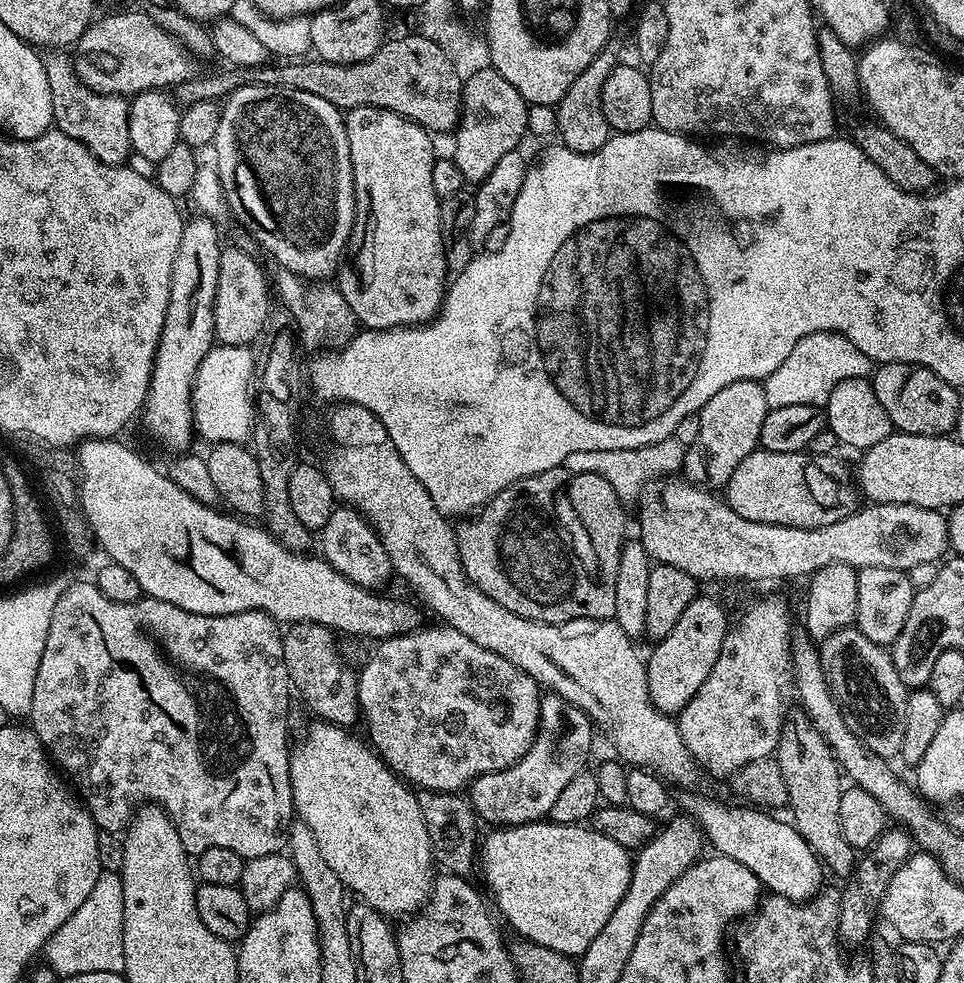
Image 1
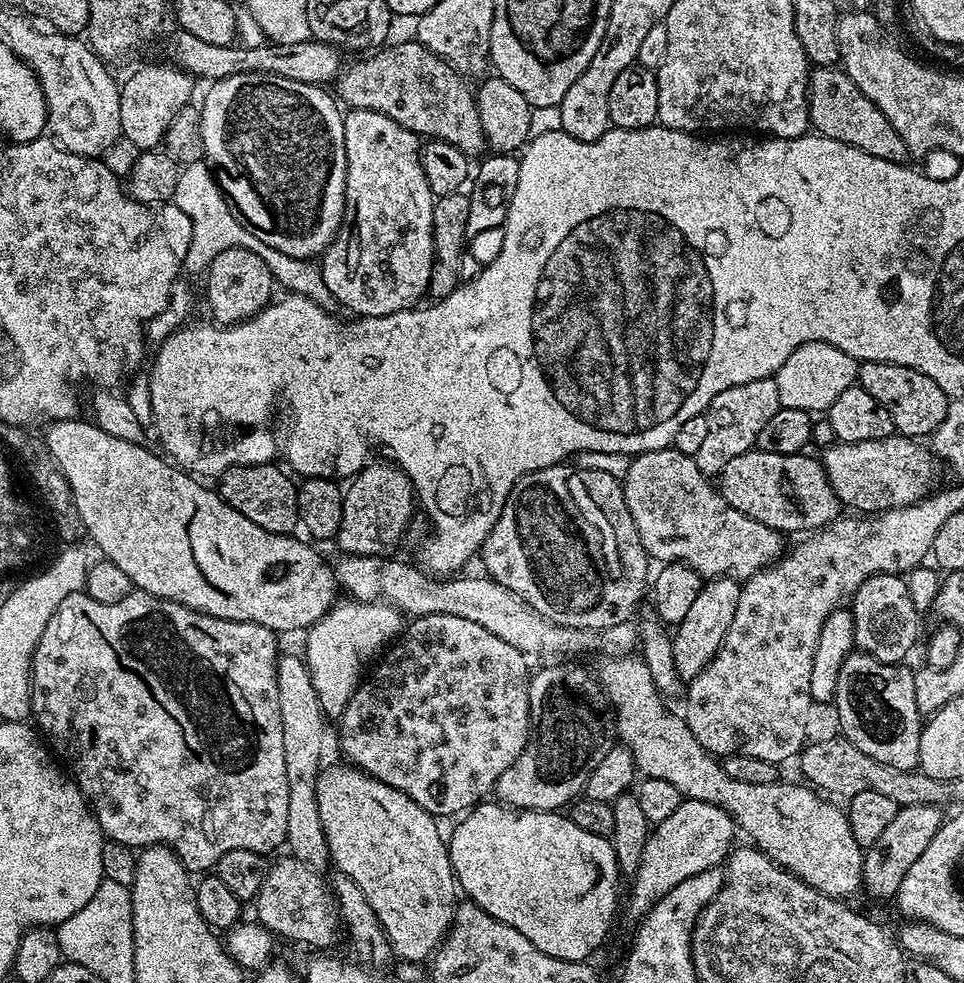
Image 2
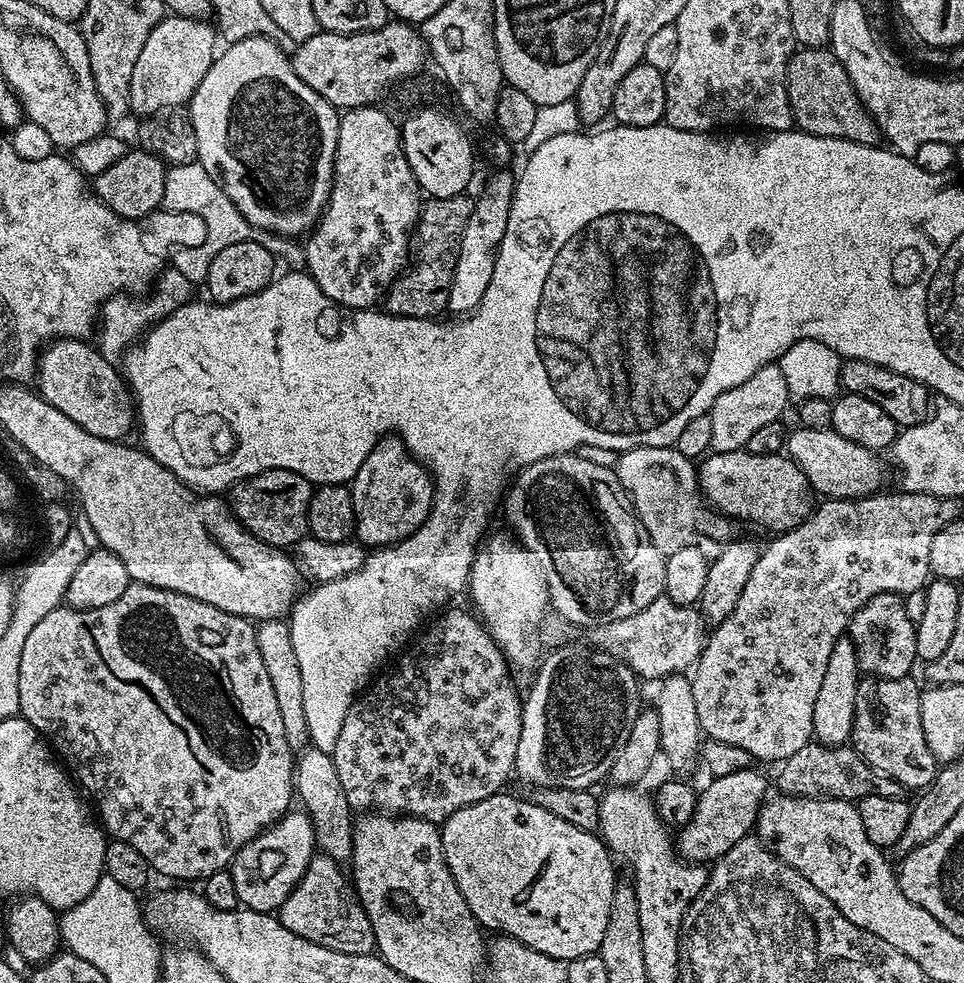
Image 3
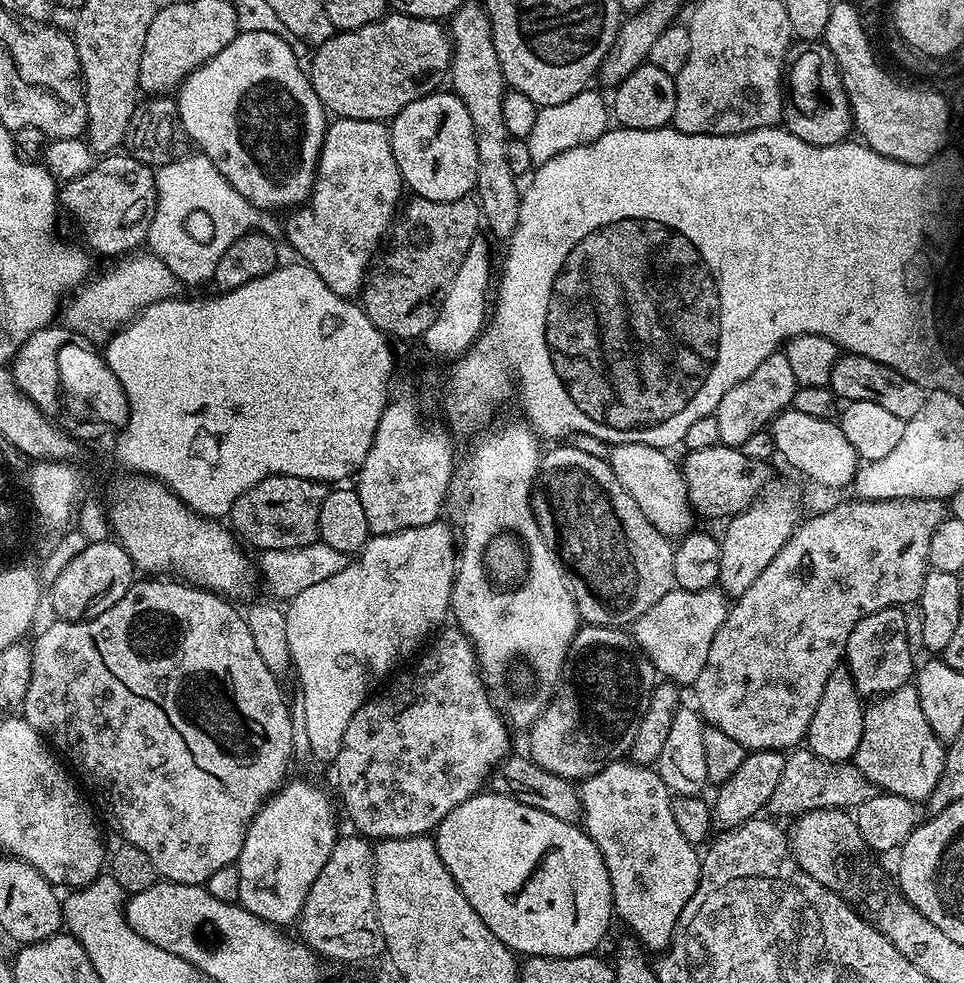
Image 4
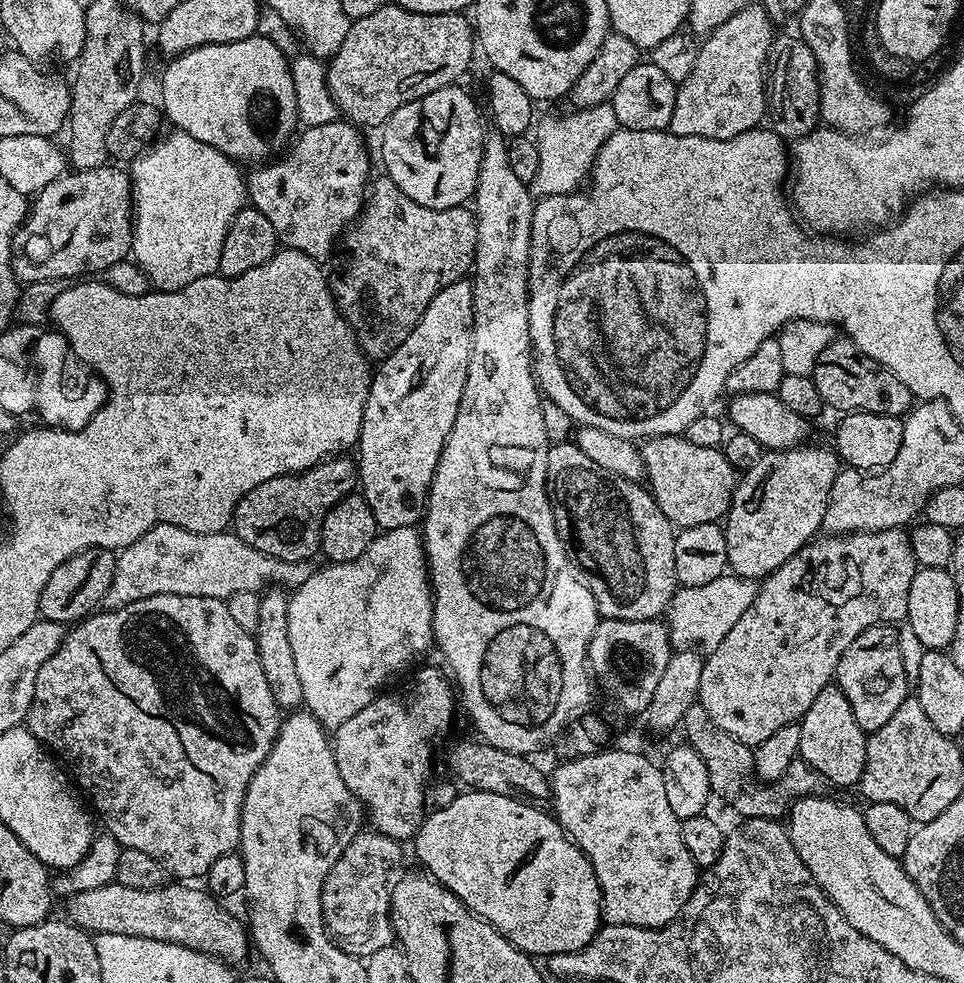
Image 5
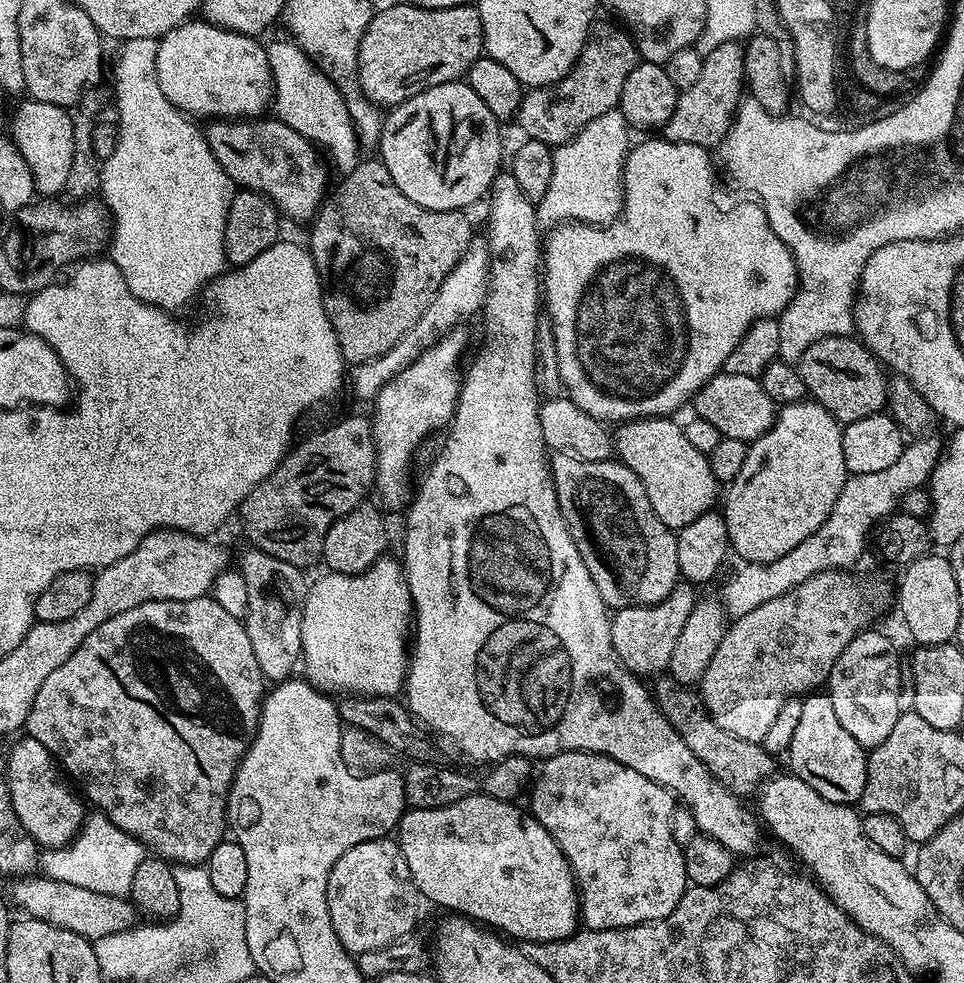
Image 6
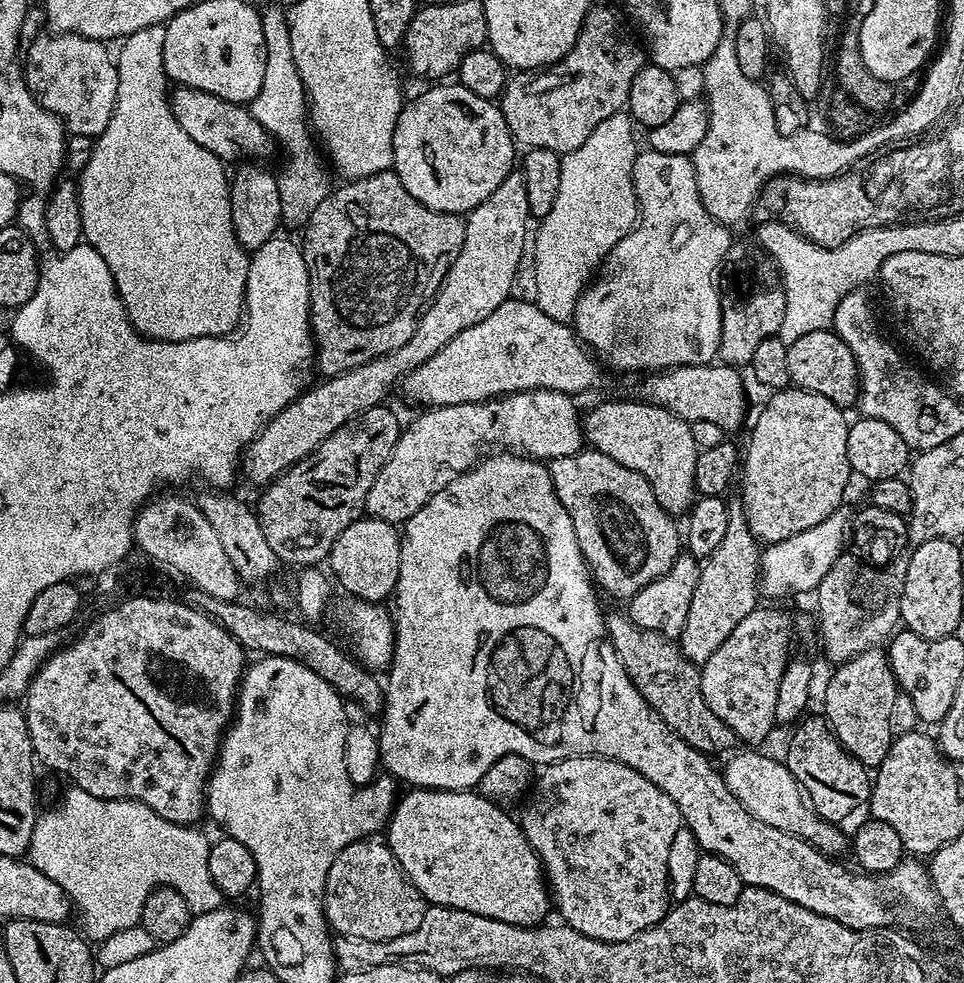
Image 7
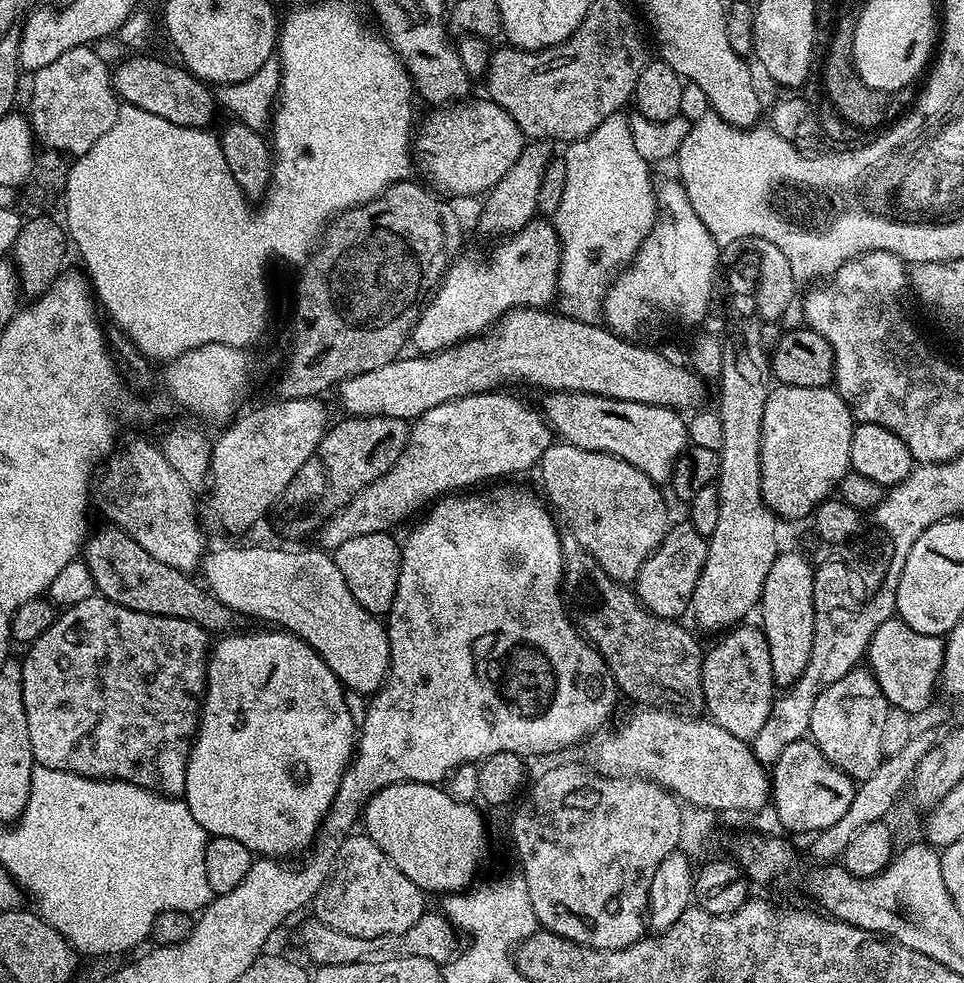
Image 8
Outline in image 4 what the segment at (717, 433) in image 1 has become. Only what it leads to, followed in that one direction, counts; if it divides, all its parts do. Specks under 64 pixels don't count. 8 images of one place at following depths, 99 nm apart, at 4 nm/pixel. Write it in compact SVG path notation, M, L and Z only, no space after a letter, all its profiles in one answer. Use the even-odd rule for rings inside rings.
M782 350L770 354L770 358L750 374L750 378L742 378L742 382L730 386L730 390L722 394L722 402L718 402L714 413L720 443L727 444L729 448L739 448L750 434L765 431L774 417L791 405L797 387L790 362L786 362L786 354Z

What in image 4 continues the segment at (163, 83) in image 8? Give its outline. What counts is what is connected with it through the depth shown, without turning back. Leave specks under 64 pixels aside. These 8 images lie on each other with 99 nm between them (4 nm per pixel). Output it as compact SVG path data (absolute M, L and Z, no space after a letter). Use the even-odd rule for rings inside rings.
M345 116L333 119L324 134L324 145L316 167L312 194L303 206L287 213L288 221L284 220L282 224L283 235L288 235L289 246L300 255L297 257L312 268L314 274L318 274L318 278L322 278L322 282L326 282L326 286L334 290L334 294L345 298L355 297L355 292L357 295L364 287L370 265L377 255L376 247L379 244L381 247L394 223L398 205L401 203L400 188L402 192L398 162L394 162L389 125L383 120L363 120Z

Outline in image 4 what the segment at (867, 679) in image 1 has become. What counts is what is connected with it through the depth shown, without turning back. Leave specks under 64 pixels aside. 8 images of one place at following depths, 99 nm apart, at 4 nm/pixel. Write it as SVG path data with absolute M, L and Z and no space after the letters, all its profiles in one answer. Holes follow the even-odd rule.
M905 686L873 699L865 707L862 742L858 742L854 763L880 792L924 802L942 778L945 751L945 745L930 730L926 714L922 714L918 690Z

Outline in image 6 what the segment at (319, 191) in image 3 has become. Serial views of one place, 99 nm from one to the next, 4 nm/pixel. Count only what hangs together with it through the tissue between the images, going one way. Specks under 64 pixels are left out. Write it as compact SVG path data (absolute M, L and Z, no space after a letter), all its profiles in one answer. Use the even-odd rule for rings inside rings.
M196 19L159 37L156 69L162 94L192 118L259 117L264 104L273 103L273 80L265 45L259 39Z

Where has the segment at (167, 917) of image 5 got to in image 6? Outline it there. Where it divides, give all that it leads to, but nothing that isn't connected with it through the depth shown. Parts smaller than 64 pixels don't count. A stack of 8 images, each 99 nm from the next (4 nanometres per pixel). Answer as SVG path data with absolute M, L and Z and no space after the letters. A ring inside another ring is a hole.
M29 874L13 879L13 905L21 908L25 917L33 920L45 920L54 926L62 926L62 930L70 930L74 934L96 941L106 938L106 934L126 932L136 927L138 909L131 899L110 894L98 894L94 890L85 890L82 886L73 886L70 882L58 882L43 874Z

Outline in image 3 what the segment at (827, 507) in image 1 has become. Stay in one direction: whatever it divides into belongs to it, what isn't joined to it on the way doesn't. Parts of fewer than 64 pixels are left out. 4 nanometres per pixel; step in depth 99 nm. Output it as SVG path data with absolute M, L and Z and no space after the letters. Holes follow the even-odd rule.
M746 450L738 452L712 452L703 457L698 464L698 487L707 503L722 516L737 521L749 520L752 524L765 524L769 533L788 532L801 524L814 511L814 493L806 474L787 455L763 456L750 454Z

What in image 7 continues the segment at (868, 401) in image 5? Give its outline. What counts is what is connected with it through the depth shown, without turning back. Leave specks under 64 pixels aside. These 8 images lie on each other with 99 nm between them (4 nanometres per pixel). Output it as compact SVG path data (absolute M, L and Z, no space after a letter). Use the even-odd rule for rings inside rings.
M823 328L802 334L798 342L788 345L788 361L790 378L795 387L822 394L822 398L830 398L830 402L845 410L851 409L851 404L853 407L859 401L860 371L856 356L834 330Z

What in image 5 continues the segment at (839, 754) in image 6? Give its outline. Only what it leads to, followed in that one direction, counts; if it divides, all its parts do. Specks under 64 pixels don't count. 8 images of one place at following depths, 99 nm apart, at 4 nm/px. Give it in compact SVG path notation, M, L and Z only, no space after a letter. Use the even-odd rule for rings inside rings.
M835 682L822 686L818 698L810 705L810 710L798 721L800 725L800 754L820 776L821 781L837 784L840 788L859 785L866 766L866 746L868 736L854 719L854 710L846 702L846 694Z

